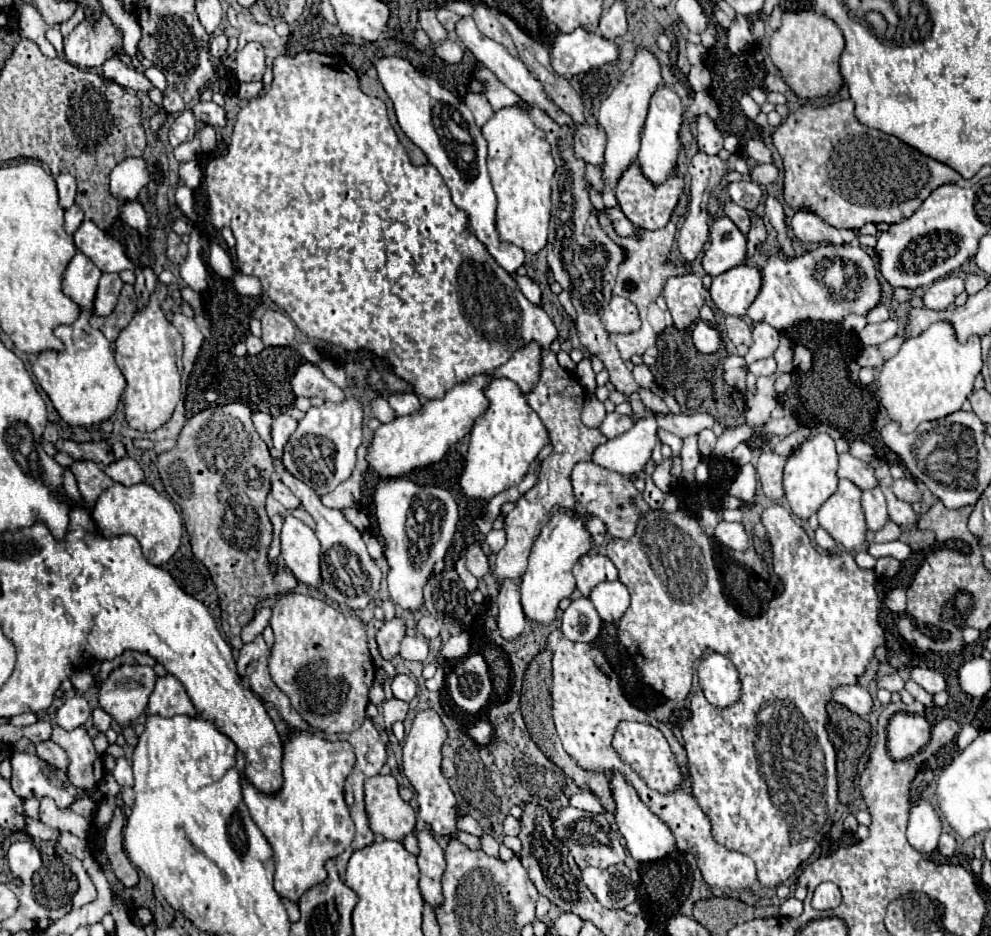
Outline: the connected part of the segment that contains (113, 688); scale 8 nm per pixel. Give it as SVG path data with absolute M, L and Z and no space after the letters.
M122 664L100 684L98 706L120 726L136 720L148 706L156 674L150 666Z

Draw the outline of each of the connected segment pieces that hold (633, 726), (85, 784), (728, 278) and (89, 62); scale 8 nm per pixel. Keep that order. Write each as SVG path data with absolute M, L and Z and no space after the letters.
M622 722L614 734L614 748L624 758L642 778L644 782L658 792L672 792L674 788L680 786L680 770L678 766L670 766L669 757L665 757L663 750L663 734L658 728L650 724L640 724L640 722Z
M58 724L52 726L52 740L62 746L70 756L70 768L68 778L76 788L92 790L98 786L98 782L104 778L104 764L102 756L94 750L92 738L88 736L86 728L74 728L64 730Z
M736 266L712 280L710 298L720 312L744 316L762 288L762 272L756 266Z
M102 10L98 20L84 18L64 40L64 54L74 66L102 66L110 52L122 54L122 32Z

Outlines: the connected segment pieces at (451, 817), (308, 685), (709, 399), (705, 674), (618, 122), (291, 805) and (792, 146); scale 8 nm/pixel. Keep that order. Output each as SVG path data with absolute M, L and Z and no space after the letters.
M424 710L414 718L412 730L404 740L402 746L402 772L410 780L414 792L416 792L416 802L418 802L418 816L430 826L430 830L436 836L446 836L450 840L456 838L458 826L456 820L462 816L458 806L458 800L454 792L448 786L448 780L440 772L440 746L446 738L446 728L440 720L440 716L432 710Z
M302 594L280 596L272 608L270 626L274 630L274 646L270 650L268 670L278 688L290 698L292 708L308 722L316 732L324 734L348 734L358 730L366 720L368 690L374 682L376 668L368 650L366 628L360 618L334 610L328 602Z
M670 326L664 330L662 336L658 336L658 352L662 352L662 354L658 354L656 366L652 366L654 378L668 394L672 394L676 398L676 402L680 404L684 414L706 412L718 420L720 418L718 412L728 410L730 424L734 424L734 422L738 424L744 418L744 400L742 402L738 400L742 394L736 392L732 386L728 386L722 378L722 374L724 374L722 364L726 358L724 348L720 348L714 354L702 354L694 348L690 328L688 330L676 330L674 326Z
M712 652L698 666L698 682L706 700L718 708L726 708L740 698L740 680L728 656Z
M638 46L630 68L620 76L612 94L600 104L598 124L606 132L606 152L604 152L606 162L604 162L602 174L604 174L604 178L610 180L612 186L616 186L622 172L630 164L636 162L636 156L640 150L640 128L642 128L646 114L648 114L650 96L656 92L656 88L660 84L662 84L662 70L660 70L656 54L652 50L648 50L646 46Z
M292 732L288 740L284 740L284 762L282 762L282 770L284 770L284 784L282 790L274 796L266 796L262 792L258 792L256 788L252 788L246 778L244 778L244 756L242 752L238 752L238 770L242 774L242 792L244 792L244 802L250 810L252 820L256 822L256 826L262 830L262 834L266 836L268 844L274 850L274 862L276 862L276 874L274 874L274 888L282 898L288 898L292 902L298 902L300 896L304 892L308 892L312 886L320 884L322 880L326 880L326 870L324 870L324 862L330 858L336 858L338 854L344 852L344 848L348 844L352 844L354 838L354 822L350 818L348 806L344 802L344 780L350 774L352 766L354 766L354 750L348 742L328 742L316 734L308 734L308 732Z
M840 100L828 106L800 106L778 126L772 142L784 162L784 200L794 210L800 210L800 206L806 204L816 216L834 228L858 230L866 222L900 224L902 220L910 218L936 188L944 184L968 186L968 182L954 168L924 156L896 136L888 136L860 124L854 116L852 100Z

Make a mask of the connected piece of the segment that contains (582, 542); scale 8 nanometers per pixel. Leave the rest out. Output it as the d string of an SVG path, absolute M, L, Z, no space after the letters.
M560 508L550 522L542 528L538 540L532 546L528 568L520 582L520 596L522 596L522 608L526 618L536 620L538 624L550 624L556 616L558 602L562 598L570 598L570 594L576 590L576 580L572 576L572 566L594 548L594 538L588 532L588 514L580 516L576 510Z

